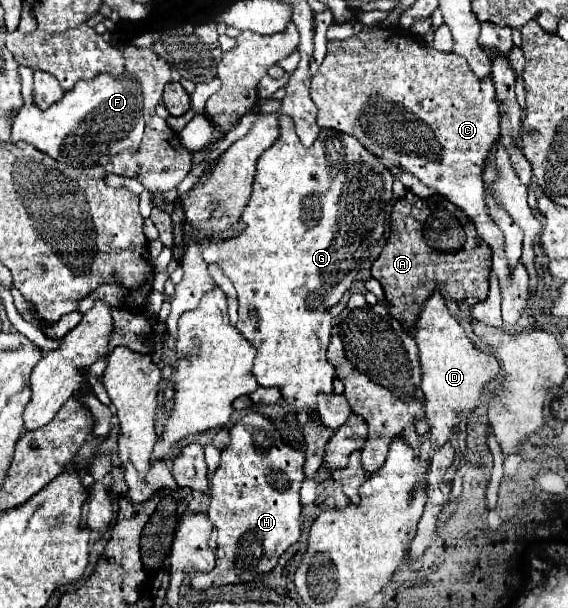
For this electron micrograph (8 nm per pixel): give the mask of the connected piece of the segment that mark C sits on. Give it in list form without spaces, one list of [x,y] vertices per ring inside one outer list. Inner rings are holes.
[[[398,24],[392,28],[368,26],[352,38],[328,42],[328,54],[318,72],[312,76],[310,96],[318,108],[316,124],[320,128],[334,128],[354,136],[364,148],[368,148],[368,152],[384,160],[384,164],[414,174],[432,190],[448,196],[452,204],[470,216],[480,238],[492,248],[492,272],[500,282],[504,324],[516,324],[526,306],[528,274],[524,268],[510,268],[504,252],[504,234],[488,214],[482,186],[482,164],[490,144],[498,136],[498,108],[494,102],[492,76],[488,74],[480,80],[462,56],[428,48],[420,36],[410,34]]]

